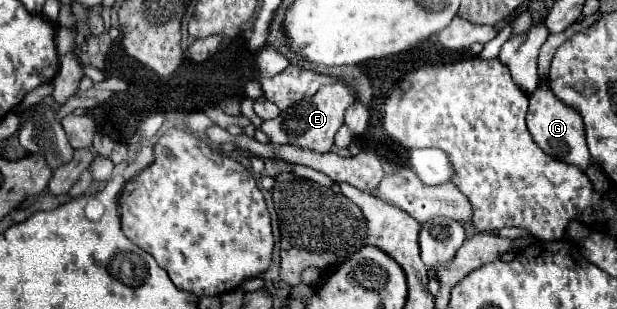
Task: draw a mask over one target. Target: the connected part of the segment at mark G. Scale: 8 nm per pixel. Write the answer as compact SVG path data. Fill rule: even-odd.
M540 83L536 87L536 91L530 95L530 107L528 107L528 131L532 135L532 139L538 143L538 147L548 153L550 157L576 165L582 171L586 171L586 167L590 165L590 151L586 147L586 135L584 135L584 123L582 123L582 115L574 109L568 107L566 103L562 103L546 83Z

